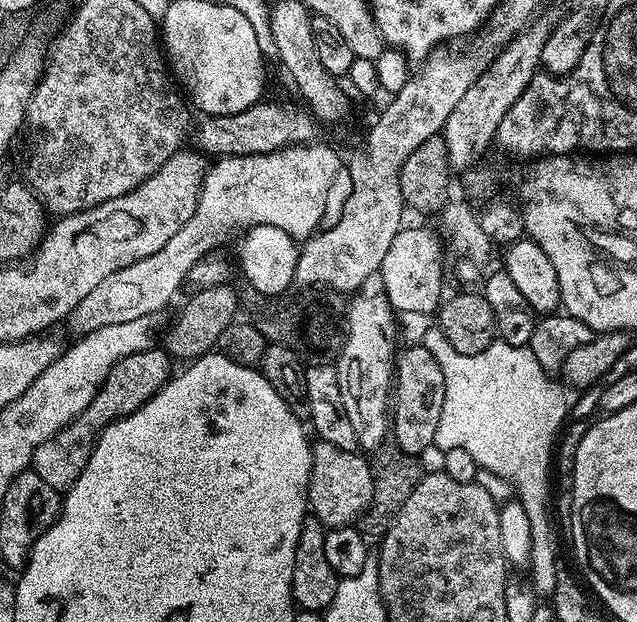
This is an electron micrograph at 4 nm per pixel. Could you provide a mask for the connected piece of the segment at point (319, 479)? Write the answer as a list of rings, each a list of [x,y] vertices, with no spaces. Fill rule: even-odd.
[[[317,441],[312,446],[312,475],[308,481],[308,504],[311,513],[326,528],[337,526],[351,526],[359,523],[364,513],[369,513],[374,496],[374,480],[369,459],[356,450],[343,450],[334,448],[334,444]]]

